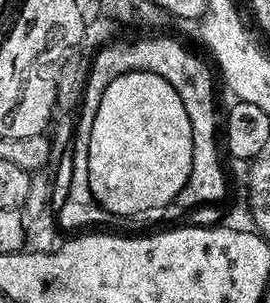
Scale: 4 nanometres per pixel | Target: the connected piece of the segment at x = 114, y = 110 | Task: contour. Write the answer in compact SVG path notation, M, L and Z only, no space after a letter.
M125 72L105 88L101 96L101 104L97 104L97 116L93 116L93 132L89 132L89 188L108 215L115 214L143 214L146 210L159 210L176 201L185 188L185 180L189 180L189 172L193 164L193 132L189 128L189 112L185 112L185 104L181 104L181 96L169 84L169 80L161 80L153 72Z

